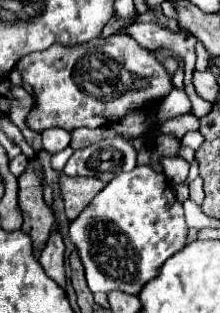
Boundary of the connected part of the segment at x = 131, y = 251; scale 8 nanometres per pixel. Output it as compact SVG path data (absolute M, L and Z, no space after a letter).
M145 165L145 167L135 167L129 173L121 173L113 181L109 181L105 189L101 189L93 197L93 201L79 213L79 217L71 221L69 237L79 253L79 259L85 267L87 285L93 293L119 289L137 295L143 283L147 283L147 279L153 279L157 275L157 269L165 263L165 259L183 249L187 239L187 225L183 217L183 207L175 199L167 179Z

